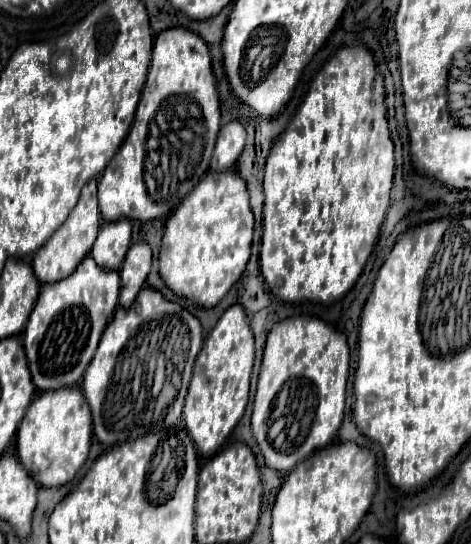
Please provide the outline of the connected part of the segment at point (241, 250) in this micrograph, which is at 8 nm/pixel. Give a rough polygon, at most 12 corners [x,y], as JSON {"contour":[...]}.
{"contour":[[237,171],[207,175],[167,219],[159,275],[215,307],[251,255]]}

